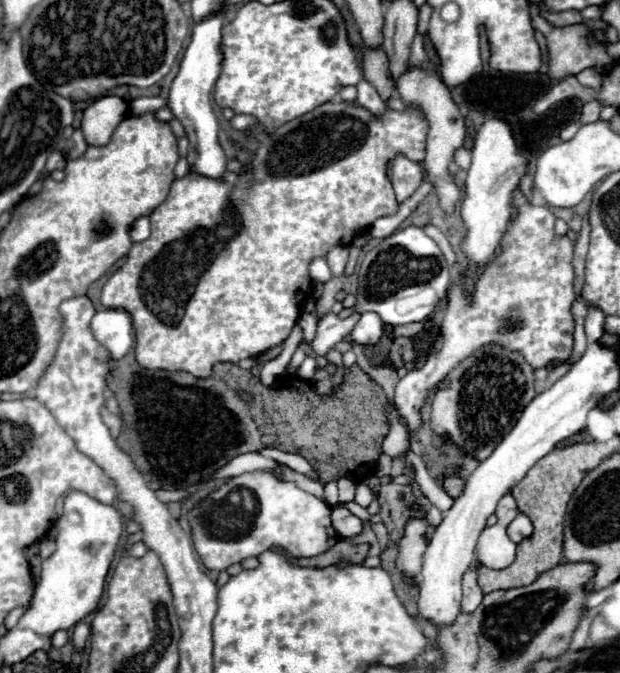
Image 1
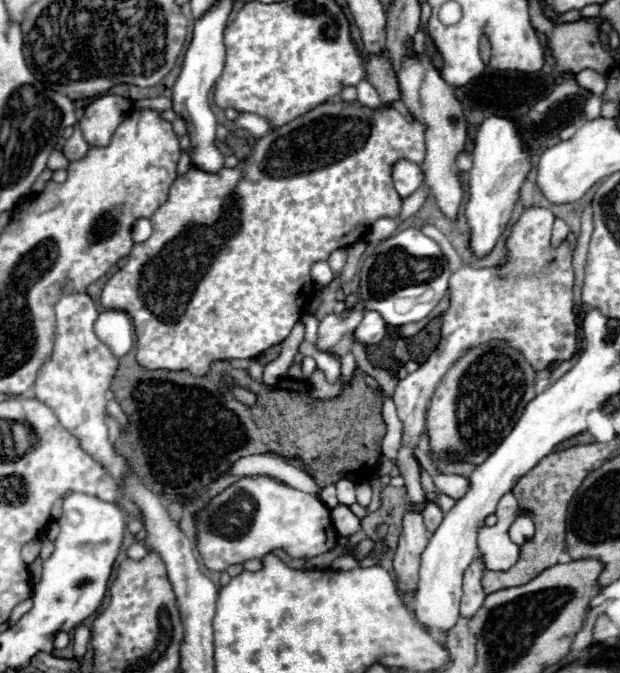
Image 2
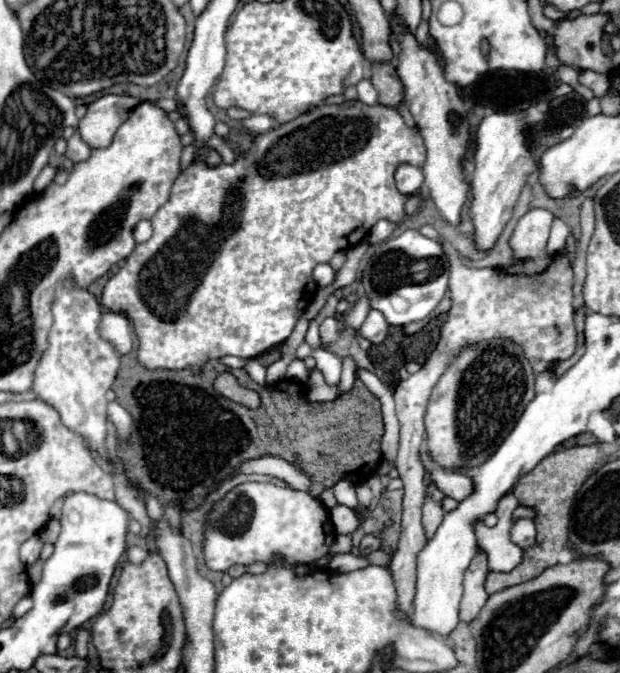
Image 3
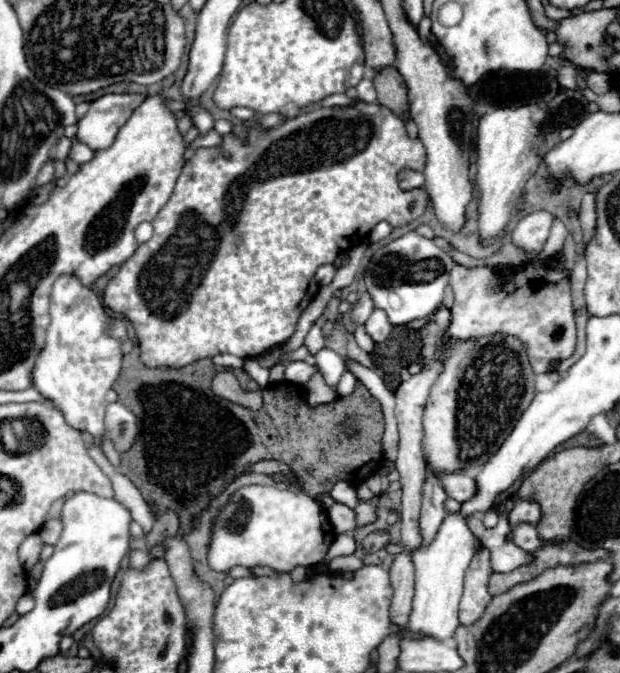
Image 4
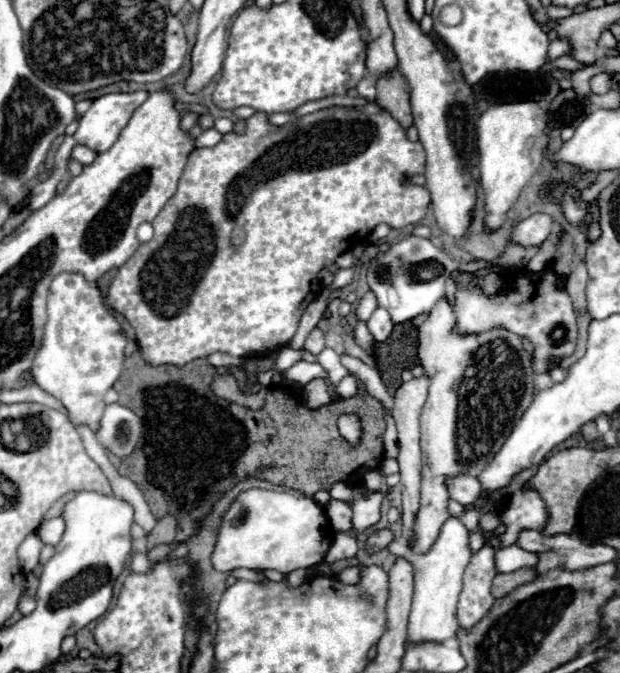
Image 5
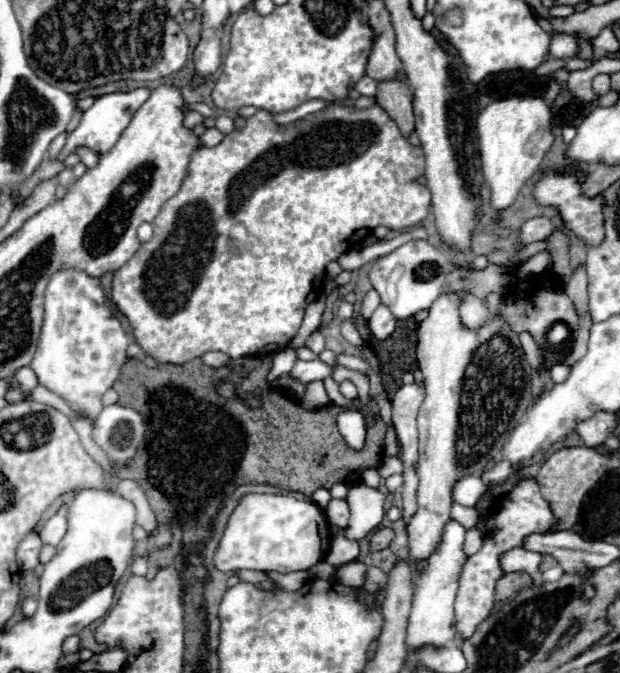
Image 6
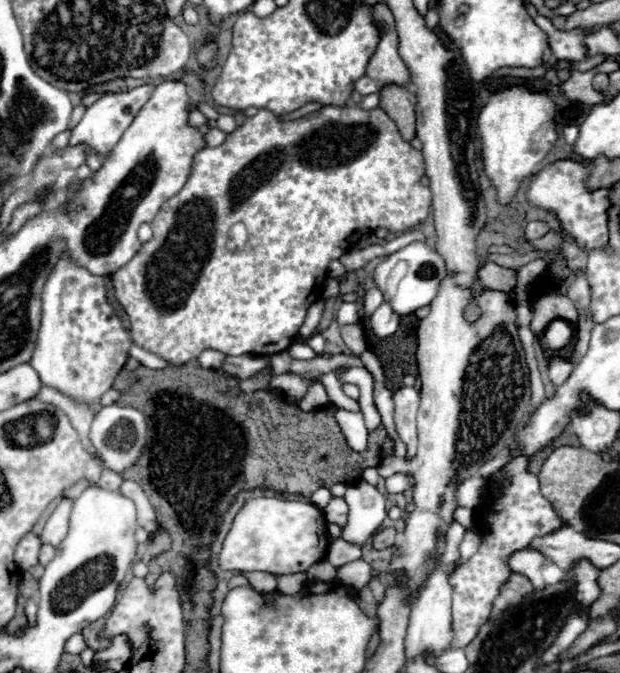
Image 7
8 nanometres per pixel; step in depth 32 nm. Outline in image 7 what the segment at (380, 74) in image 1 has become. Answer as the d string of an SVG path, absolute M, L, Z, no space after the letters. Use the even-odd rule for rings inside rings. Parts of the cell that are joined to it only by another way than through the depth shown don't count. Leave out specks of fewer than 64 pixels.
M384 86L382 88L382 110L396 122L402 138L410 142L416 136L416 90L414 88L396 88Z

